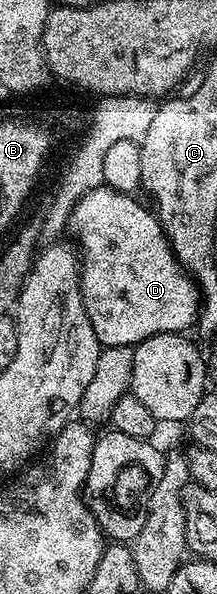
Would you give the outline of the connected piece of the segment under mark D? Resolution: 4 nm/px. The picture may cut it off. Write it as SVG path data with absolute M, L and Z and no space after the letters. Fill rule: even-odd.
M109 187L96 188L84 196L69 215L68 225L71 232L73 230L77 235L75 244L80 257L82 302L98 342L107 348L128 348L159 334L188 333L188 328L192 329L196 325L197 314L201 310L201 297L193 277L178 262L156 215L148 207L145 209L139 201L132 200L128 191L116 192Z

